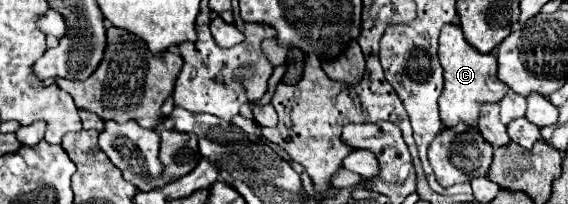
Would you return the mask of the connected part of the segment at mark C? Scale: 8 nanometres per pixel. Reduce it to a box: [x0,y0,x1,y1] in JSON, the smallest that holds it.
[439,24,509,128]

